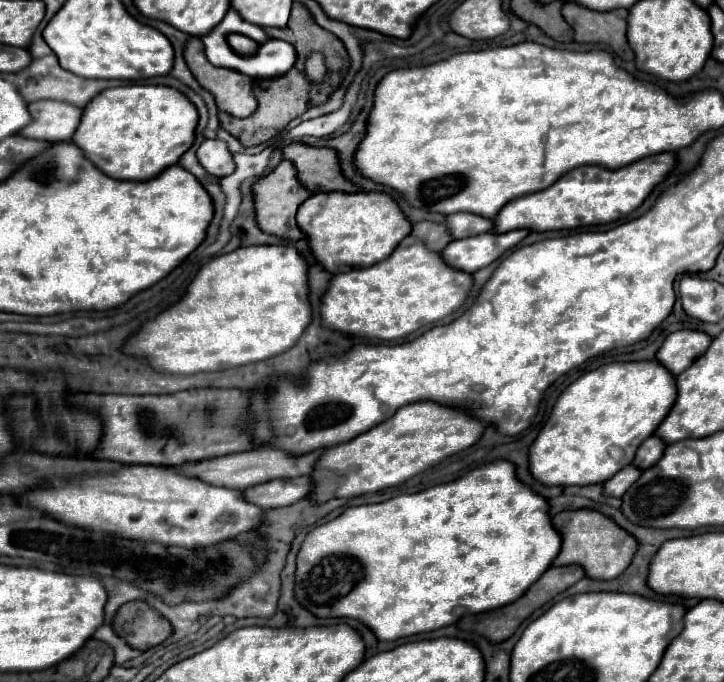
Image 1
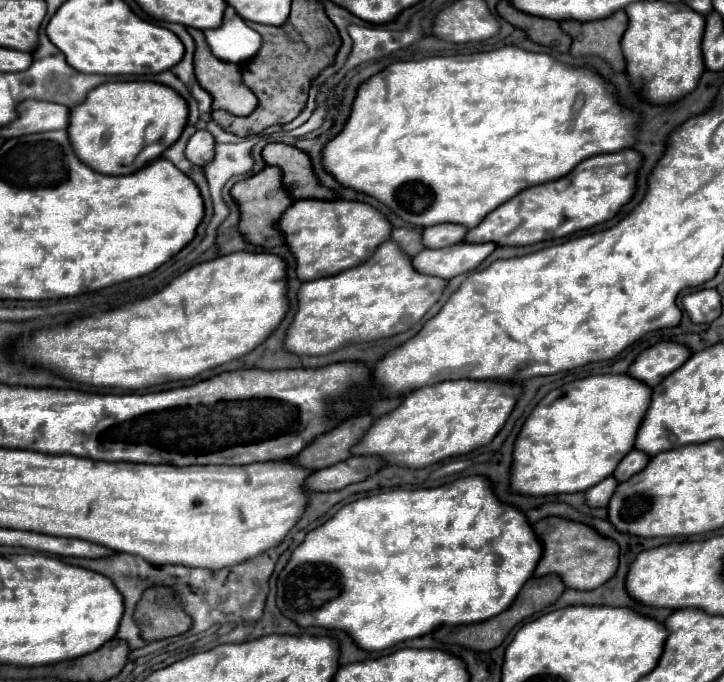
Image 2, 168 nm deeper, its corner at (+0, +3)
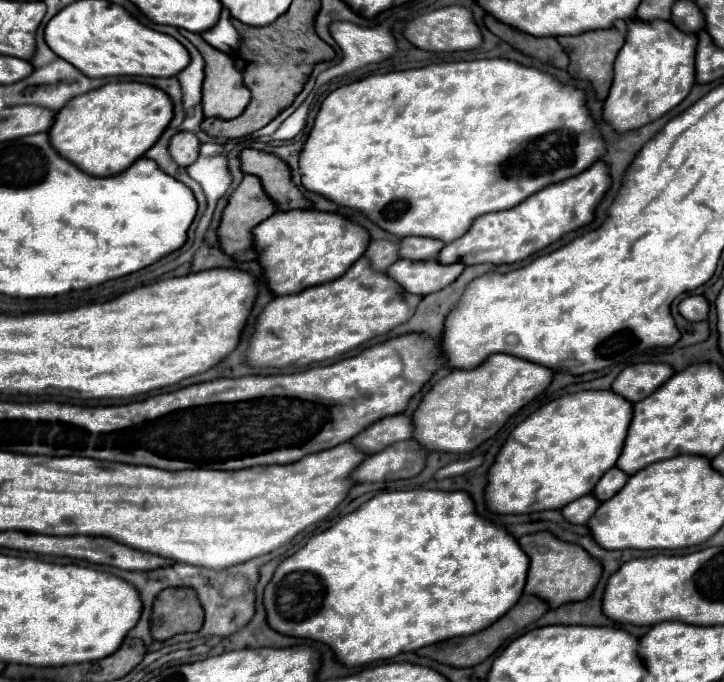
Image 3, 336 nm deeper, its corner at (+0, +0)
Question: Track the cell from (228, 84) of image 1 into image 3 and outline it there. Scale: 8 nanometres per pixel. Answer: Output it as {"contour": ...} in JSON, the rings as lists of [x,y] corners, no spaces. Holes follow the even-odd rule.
{"contour":[[[180,31],[204,57],[206,67],[204,67],[204,85],[202,85],[202,99],[204,99],[204,115],[206,117],[220,117],[220,119],[236,119],[240,111],[244,111],[250,103],[250,91],[242,81],[240,71],[234,67],[234,61],[230,55],[216,51],[212,45],[204,43],[202,35],[190,33],[190,31]]]}

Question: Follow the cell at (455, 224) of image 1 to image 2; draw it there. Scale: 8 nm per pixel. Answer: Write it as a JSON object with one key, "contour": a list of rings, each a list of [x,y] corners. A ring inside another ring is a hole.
{"contour":[[[436,224],[422,232],[422,244],[424,248],[446,248],[464,240],[466,232],[468,230],[458,224]]]}

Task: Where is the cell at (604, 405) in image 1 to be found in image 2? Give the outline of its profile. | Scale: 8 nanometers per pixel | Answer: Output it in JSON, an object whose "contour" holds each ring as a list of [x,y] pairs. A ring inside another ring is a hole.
{"contour":[[[598,374],[588,376],[584,380],[576,380],[564,384],[548,392],[532,414],[526,418],[512,452],[512,466],[510,466],[510,490],[514,494],[524,496],[552,496],[552,494],[572,494],[584,492],[596,486],[600,480],[612,476],[612,470],[618,462],[632,450],[636,440],[636,428],[648,410],[648,396],[650,388],[642,382],[626,374]]]}

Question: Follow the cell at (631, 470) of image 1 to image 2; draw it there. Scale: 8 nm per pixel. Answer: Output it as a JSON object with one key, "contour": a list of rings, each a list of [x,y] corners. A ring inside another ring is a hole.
{"contour":[[[608,476],[606,480],[602,480],[592,490],[586,492],[586,504],[592,506],[592,508],[604,508],[608,504],[608,500],[610,500],[616,486],[618,486],[618,482],[612,476]]]}

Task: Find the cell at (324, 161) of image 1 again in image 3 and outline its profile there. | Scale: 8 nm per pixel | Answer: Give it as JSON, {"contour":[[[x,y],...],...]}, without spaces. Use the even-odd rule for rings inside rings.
{"contour":[[[244,149],[240,153],[240,161],[244,173],[252,173],[260,177],[264,191],[278,203],[280,211],[312,207],[312,203],[294,185],[290,167],[280,157],[258,149]]]}

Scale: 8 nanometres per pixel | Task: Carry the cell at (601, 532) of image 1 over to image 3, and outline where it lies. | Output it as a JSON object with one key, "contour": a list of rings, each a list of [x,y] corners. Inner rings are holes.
{"contour":[[[538,531],[532,535],[524,535],[518,539],[518,543],[530,557],[528,581],[526,581],[524,591],[548,601],[550,609],[560,607],[570,601],[584,601],[600,581],[600,575],[602,575],[600,561],[588,555],[588,551],[582,549],[580,545],[566,543],[554,537],[550,531]]]}

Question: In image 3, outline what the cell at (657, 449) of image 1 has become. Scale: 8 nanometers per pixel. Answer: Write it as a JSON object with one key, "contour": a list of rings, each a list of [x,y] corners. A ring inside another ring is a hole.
{"contour":[[[612,467],[610,471],[606,471],[602,475],[602,479],[598,481],[598,485],[594,487],[594,495],[600,501],[608,501],[612,495],[616,495],[616,491],[620,491],[628,481],[628,475],[624,471],[620,471],[618,467]]]}

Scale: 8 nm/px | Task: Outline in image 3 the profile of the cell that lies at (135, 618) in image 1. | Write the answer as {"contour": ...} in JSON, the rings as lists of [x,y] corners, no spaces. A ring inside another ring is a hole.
{"contour":[[[188,587],[164,589],[158,593],[152,607],[152,639],[166,641],[178,633],[200,631],[204,611],[196,593]]]}

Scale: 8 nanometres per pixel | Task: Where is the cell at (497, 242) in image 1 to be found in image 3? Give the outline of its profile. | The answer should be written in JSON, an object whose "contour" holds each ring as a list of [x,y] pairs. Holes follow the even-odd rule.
{"contour":[[[398,259],[392,267],[388,267],[388,275],[392,275],[392,279],[400,279],[408,291],[416,291],[416,295],[428,295],[456,281],[464,269],[464,263],[442,265],[438,259]]]}

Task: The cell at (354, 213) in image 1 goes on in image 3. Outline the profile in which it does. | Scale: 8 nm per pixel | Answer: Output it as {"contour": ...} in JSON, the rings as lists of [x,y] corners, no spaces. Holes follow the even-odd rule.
{"contour":[[[278,211],[276,215],[268,217],[268,221],[260,223],[256,227],[256,247],[260,247],[260,263],[264,265],[264,275],[268,281],[268,287],[274,295],[290,295],[292,291],[302,291],[304,287],[312,287],[316,283],[328,283],[332,279],[338,279],[364,255],[364,251],[370,245],[370,235],[364,227],[358,223],[342,217],[340,213],[324,213],[324,211]]]}

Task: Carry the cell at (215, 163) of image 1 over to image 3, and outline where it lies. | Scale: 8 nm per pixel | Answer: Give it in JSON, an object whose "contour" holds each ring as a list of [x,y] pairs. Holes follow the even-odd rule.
{"contour":[[[180,131],[170,141],[170,155],[180,167],[188,167],[200,155],[200,139],[194,133]]]}

